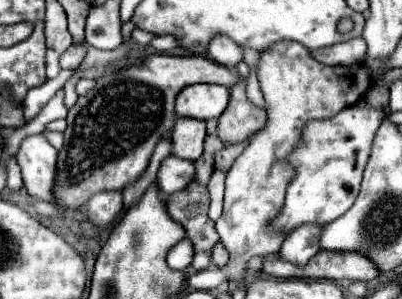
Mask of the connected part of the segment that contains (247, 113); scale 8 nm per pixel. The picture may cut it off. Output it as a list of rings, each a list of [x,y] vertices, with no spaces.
[[[246,81],[236,83],[230,89],[230,105],[218,119],[218,137],[226,145],[238,145],[262,129],[266,123],[266,111],[256,107],[246,97]]]

